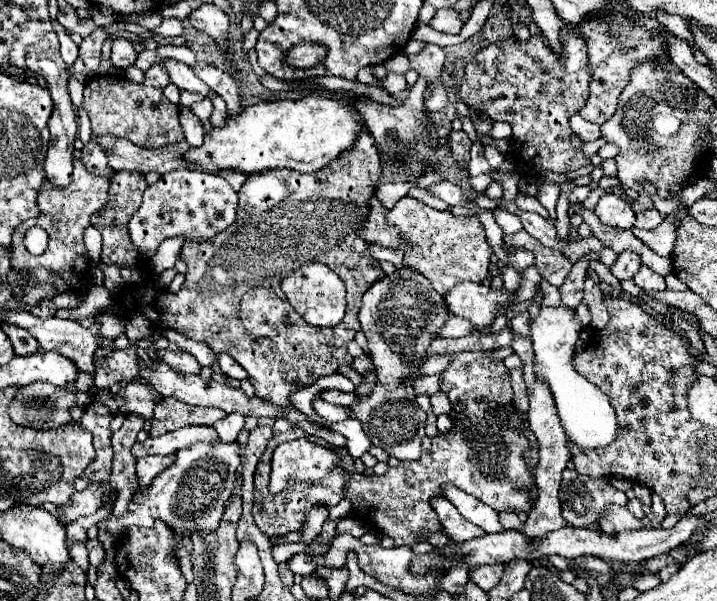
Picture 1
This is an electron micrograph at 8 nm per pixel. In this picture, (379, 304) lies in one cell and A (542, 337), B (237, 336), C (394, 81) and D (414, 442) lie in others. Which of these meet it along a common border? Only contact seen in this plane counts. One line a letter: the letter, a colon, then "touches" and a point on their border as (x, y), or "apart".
A: apart
B: touches (361, 299)
C: apart
D: touches (395, 387)

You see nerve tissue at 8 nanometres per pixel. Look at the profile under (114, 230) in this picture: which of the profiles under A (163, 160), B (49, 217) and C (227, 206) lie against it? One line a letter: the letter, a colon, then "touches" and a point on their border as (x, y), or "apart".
A: touches (131, 170)
B: touches (104, 204)
C: touches (128, 230)

